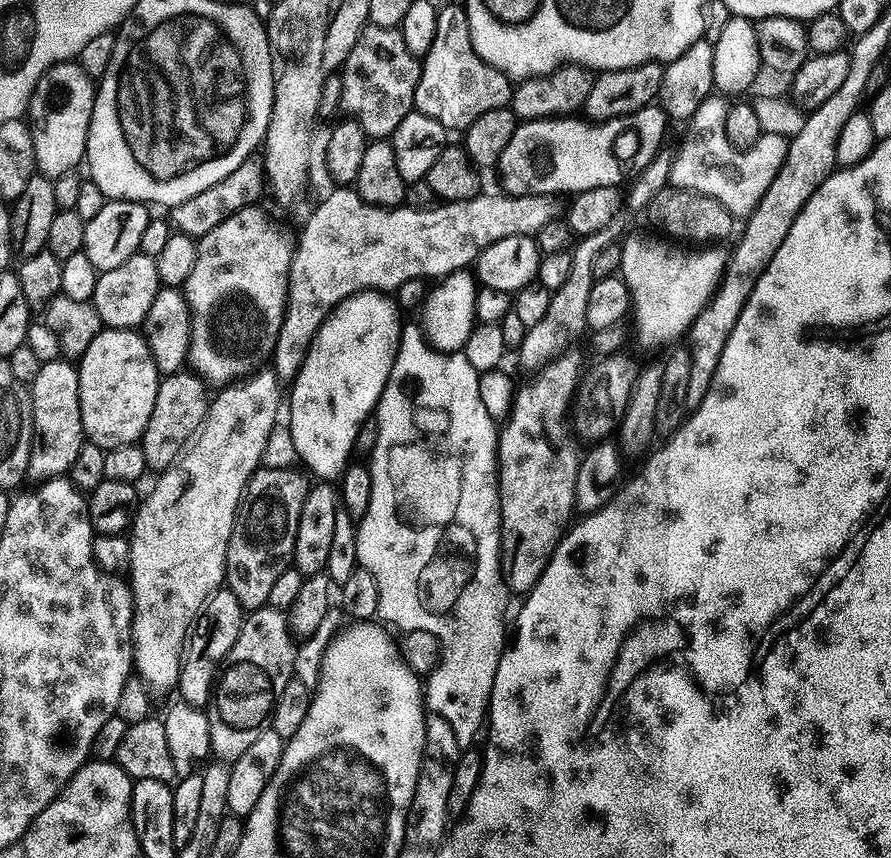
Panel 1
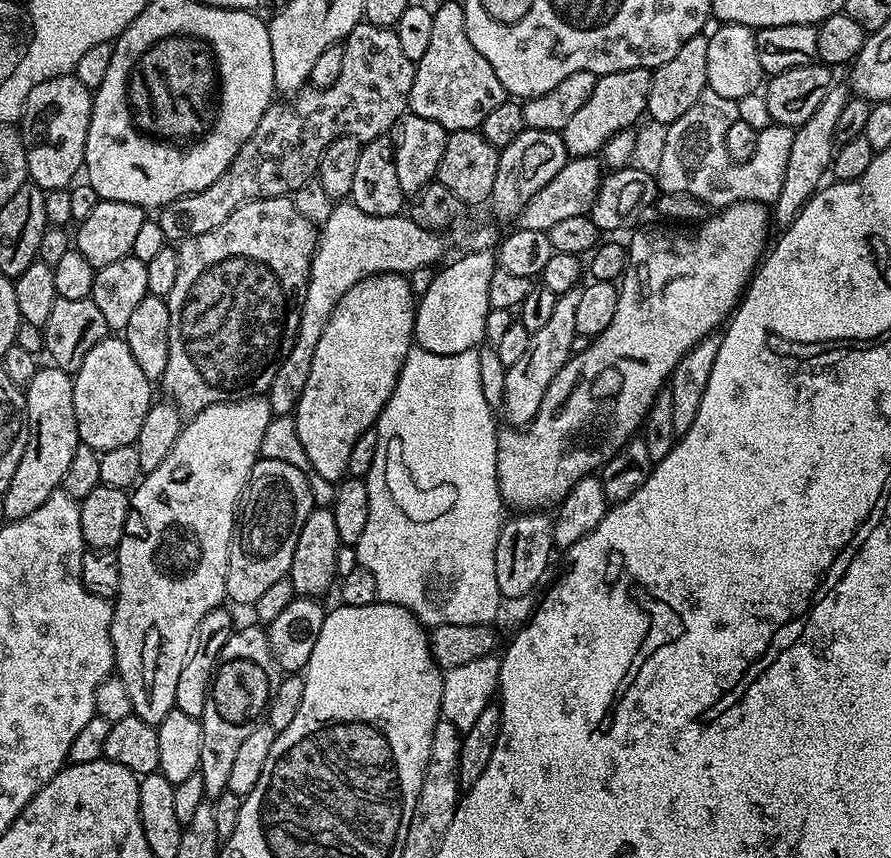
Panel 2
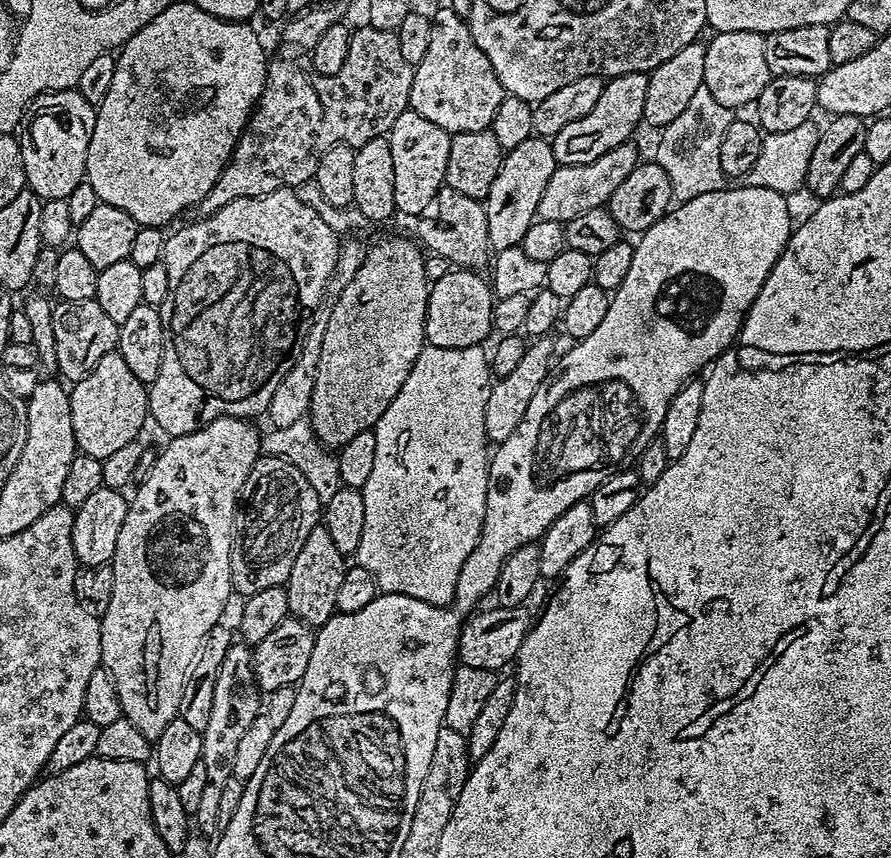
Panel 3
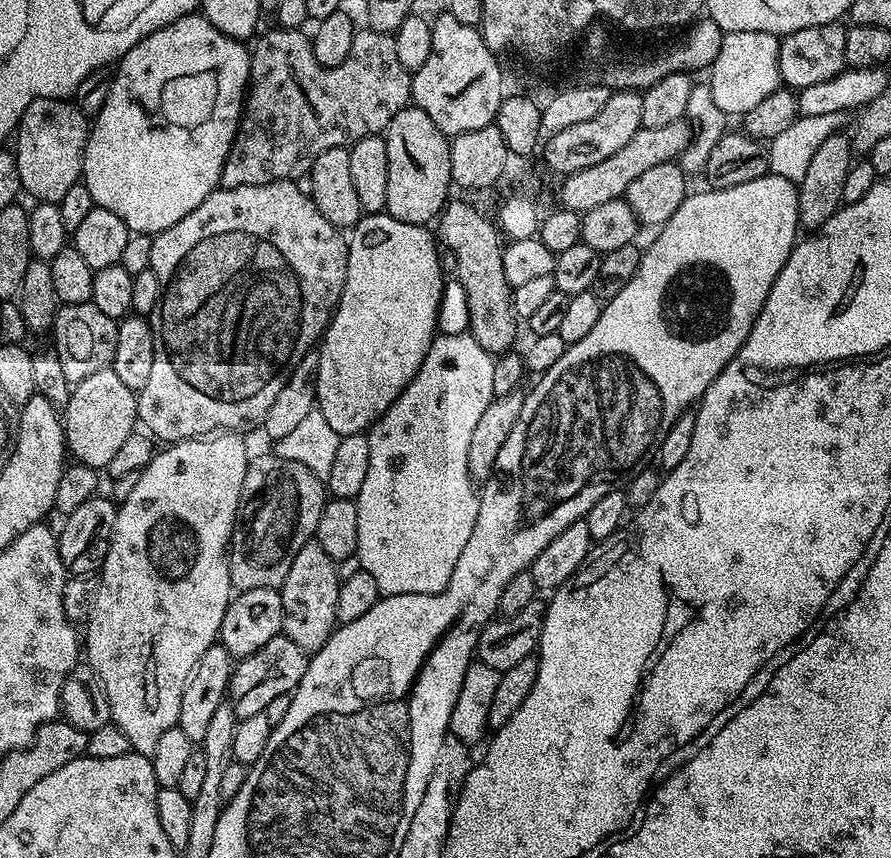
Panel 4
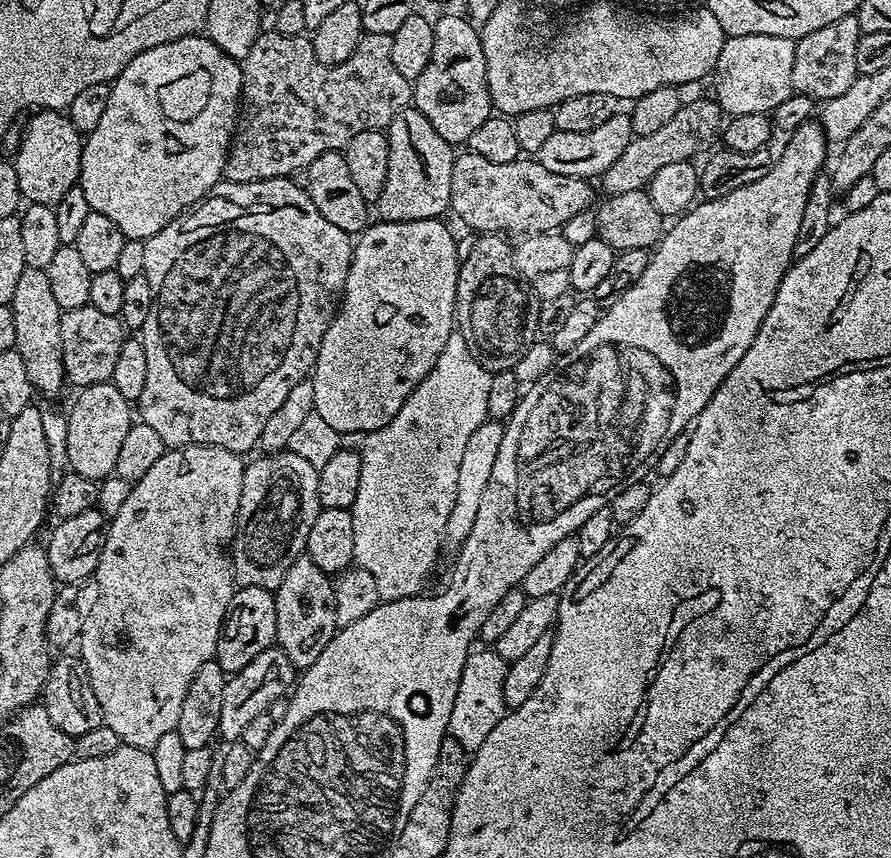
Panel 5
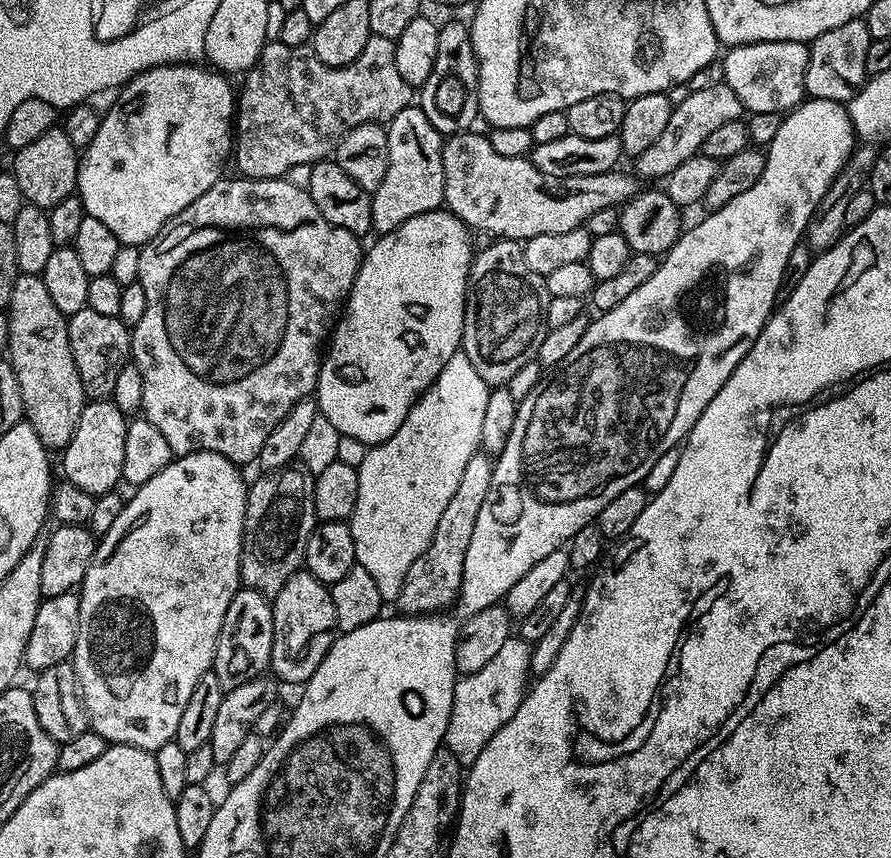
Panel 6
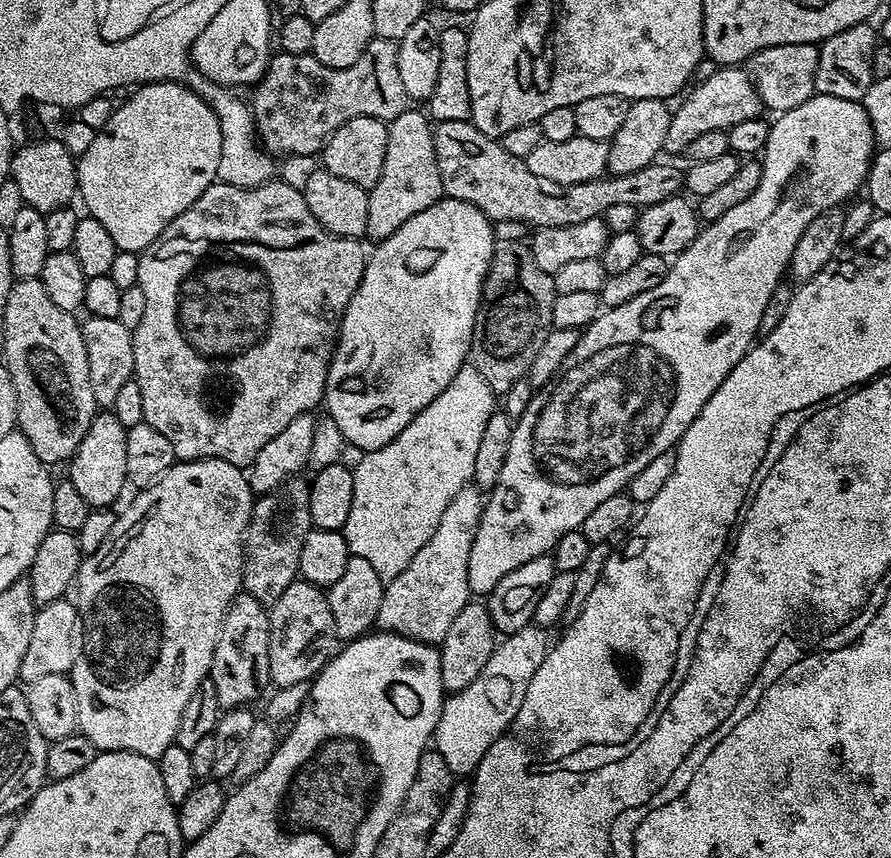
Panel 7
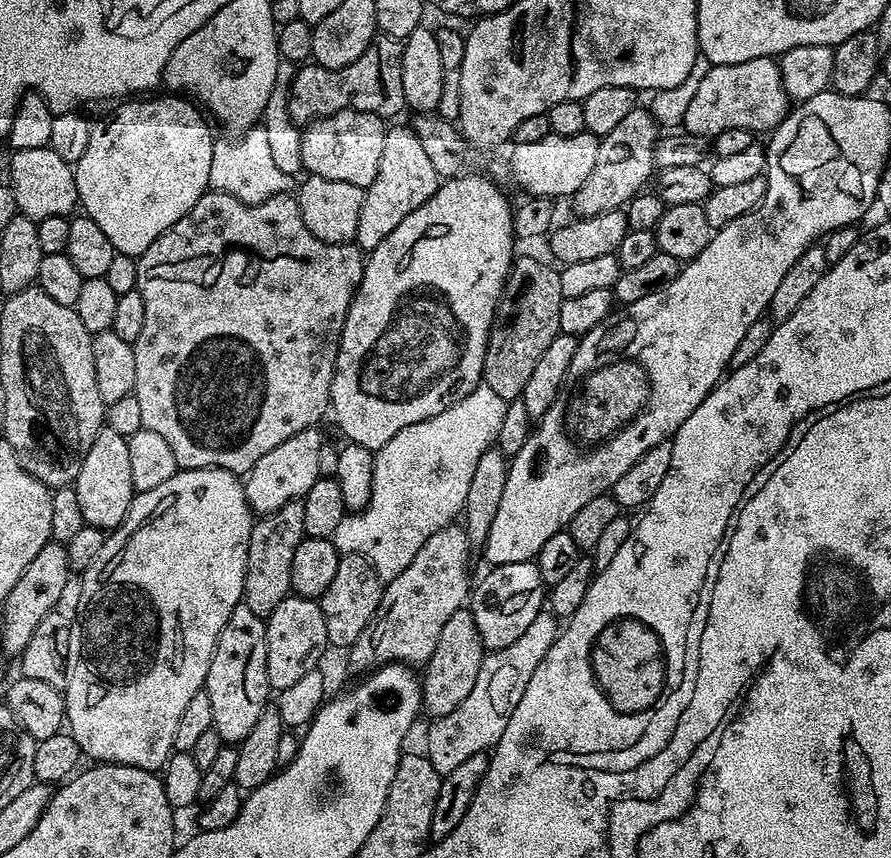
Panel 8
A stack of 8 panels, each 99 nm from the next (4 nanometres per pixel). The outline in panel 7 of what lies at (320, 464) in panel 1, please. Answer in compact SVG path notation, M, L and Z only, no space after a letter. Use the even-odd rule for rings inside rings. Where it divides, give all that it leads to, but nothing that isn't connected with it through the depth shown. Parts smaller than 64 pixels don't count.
M451 198L434 202L422 214L402 222L390 238L371 249L364 265L362 282L350 298L340 323L340 339L326 378L323 403L327 415L338 422L345 441L367 454L386 446L465 367L472 350L472 335L480 299L484 297L484 279L488 276L492 254L498 239L492 233L493 221L478 206Z

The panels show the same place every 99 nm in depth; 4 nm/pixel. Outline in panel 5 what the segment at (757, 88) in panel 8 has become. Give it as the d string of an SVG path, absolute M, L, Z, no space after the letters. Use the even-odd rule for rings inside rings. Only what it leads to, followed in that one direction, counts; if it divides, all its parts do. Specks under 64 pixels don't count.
M715 99L692 100L681 103L678 114L666 122L666 126L654 130L654 134L645 136L633 136L630 146L622 150L618 162L610 166L602 177L605 193L608 196L614 194L626 194L630 190L647 189L648 183L662 170L665 166L671 166L673 162L682 162L683 160L692 160L696 155L711 142L717 139L718 133L722 128L722 113L719 104Z

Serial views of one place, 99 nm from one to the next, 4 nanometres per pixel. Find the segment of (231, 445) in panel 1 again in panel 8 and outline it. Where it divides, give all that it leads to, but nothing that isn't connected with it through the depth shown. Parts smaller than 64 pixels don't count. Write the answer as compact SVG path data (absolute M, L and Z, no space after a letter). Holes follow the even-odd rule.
M185 468L177 470L170 482L162 482L162 486L154 486L154 490L136 492L132 498L129 512L110 538L105 539L98 558L82 573L84 580L80 584L80 616L78 623L84 637L84 644L78 650L74 663L68 674L68 687L63 689L64 715L66 728L78 742L81 753L89 756L89 761L105 764L125 764L138 766L147 772L159 773L168 763L174 749L174 730L178 730L178 722L190 698L202 691L206 682L206 674L210 670L212 655L216 649L218 638L234 610L244 598L244 579L246 578L246 558L250 546L250 534L254 523L254 513L246 502L246 494L241 477L234 472L221 468Z

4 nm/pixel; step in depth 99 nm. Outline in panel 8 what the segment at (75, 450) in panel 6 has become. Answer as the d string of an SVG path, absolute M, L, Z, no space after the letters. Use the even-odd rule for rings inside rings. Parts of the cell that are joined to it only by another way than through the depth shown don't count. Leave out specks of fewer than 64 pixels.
M105 426L99 432L82 462L81 470L75 480L74 490L84 523L105 532L117 529L129 512L135 488L131 481L130 452L127 437Z

